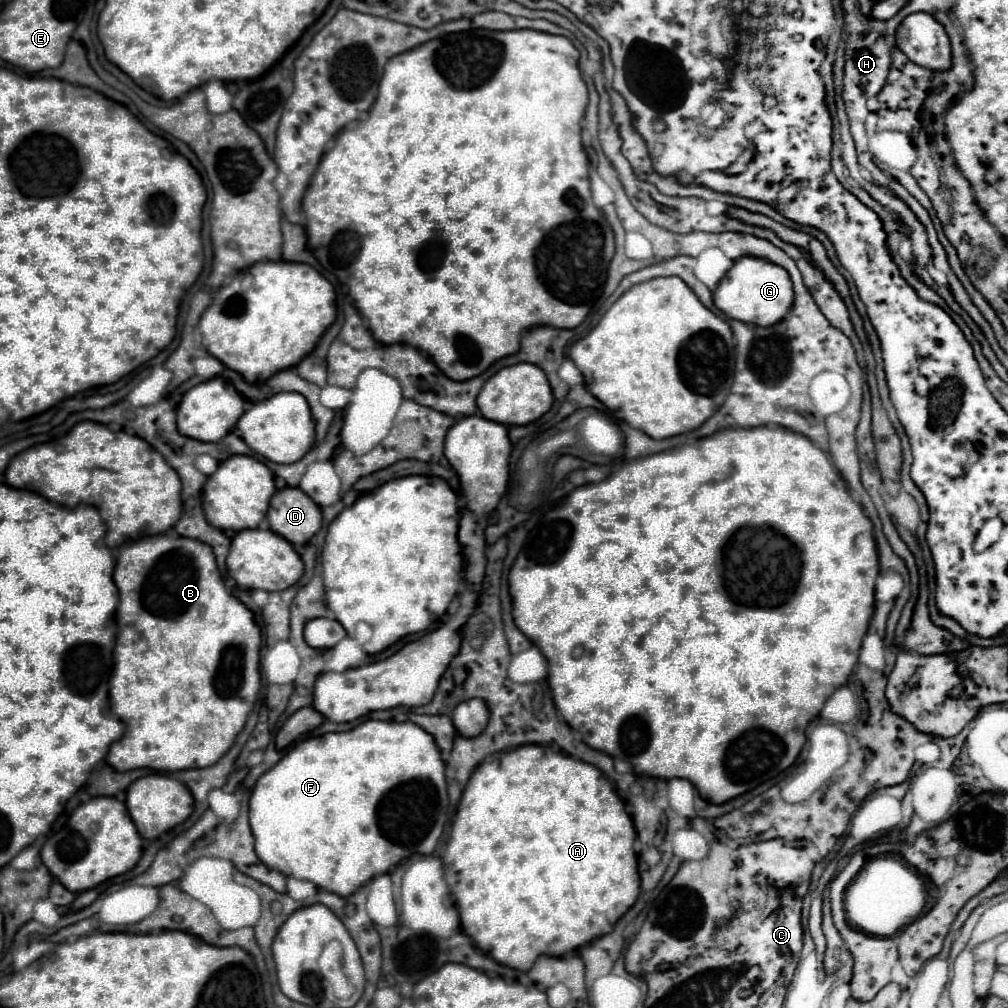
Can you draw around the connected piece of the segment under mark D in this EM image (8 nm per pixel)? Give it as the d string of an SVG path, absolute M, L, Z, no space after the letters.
M284 488L270 500L268 524L274 534L302 546L320 530L322 512L300 488Z

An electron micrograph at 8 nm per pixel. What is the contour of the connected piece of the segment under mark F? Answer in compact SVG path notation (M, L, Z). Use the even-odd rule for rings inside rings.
M366 720L352 730L314 736L314 738L302 740L296 746L292 746L274 768L270 768L268 772L264 772L258 778L258 782L250 794L250 816L248 818L250 818L250 828L252 828L252 834L256 840L254 850L268 868L278 870L286 876L294 876L298 880L314 882L318 888L346 898L346 896L354 894L360 886L364 886L368 880L386 874L392 866L400 864L402 860L406 860L414 854L424 854L424 856L432 854L438 844L438 838L444 830L444 824L446 824L446 810L448 810L448 792L446 792L446 780L444 780L444 762L440 758L438 746L434 746L434 738L430 738L430 734L426 734L420 726L416 726L412 722Z

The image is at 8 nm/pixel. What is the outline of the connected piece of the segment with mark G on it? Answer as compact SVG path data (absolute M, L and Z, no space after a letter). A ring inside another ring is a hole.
M744 256L734 262L734 266L726 272L726 276L720 280L718 288L712 294L714 304L718 310L722 310L728 318L754 324L754 326L772 326L784 318L784 314L790 310L794 292L792 282L788 278L788 272L772 262L766 262L762 258Z

